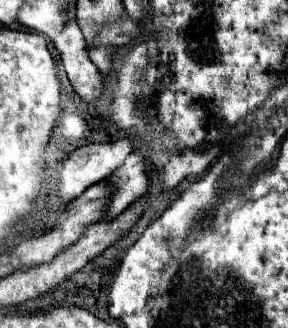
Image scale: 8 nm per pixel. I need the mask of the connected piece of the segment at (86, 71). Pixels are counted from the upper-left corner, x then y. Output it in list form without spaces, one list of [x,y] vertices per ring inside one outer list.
[[[69,17],[67,25],[63,31],[51,39],[55,49],[61,55],[61,61],[65,65],[67,77],[73,85],[73,89],[85,99],[85,101],[95,101],[99,97],[101,89],[101,73],[99,69],[89,61],[87,49],[85,49],[85,39],[83,33],[73,17]]]

